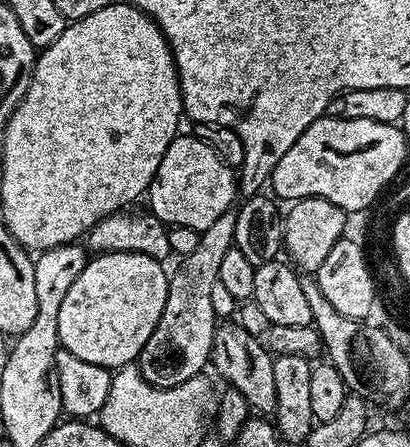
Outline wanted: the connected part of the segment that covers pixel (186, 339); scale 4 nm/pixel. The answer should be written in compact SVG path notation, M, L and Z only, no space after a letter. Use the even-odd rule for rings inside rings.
M237 211L221 214L213 226L199 233L199 245L193 254L182 257L178 261L175 273L170 273L167 281L167 297L165 310L161 310L161 318L149 334L149 342L139 352L137 367L139 373L154 388L172 388L189 378L200 375L203 367L208 367L211 359L211 347L217 327L217 317L213 310L213 282L219 280L221 262L225 259L225 250L229 250L235 242L237 230Z

